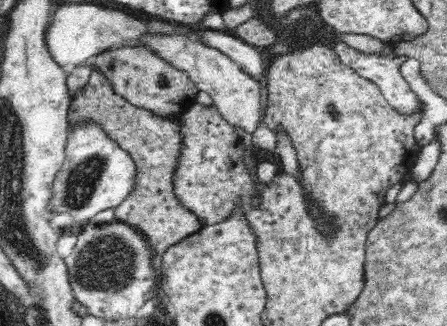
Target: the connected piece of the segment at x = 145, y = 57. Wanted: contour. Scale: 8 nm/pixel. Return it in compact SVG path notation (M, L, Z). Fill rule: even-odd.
M120 47L94 55L89 63L98 66L97 70L109 78L117 94L139 108L161 116L172 116L185 113L196 104L199 91L187 73L175 70L173 66L148 52L146 48Z

